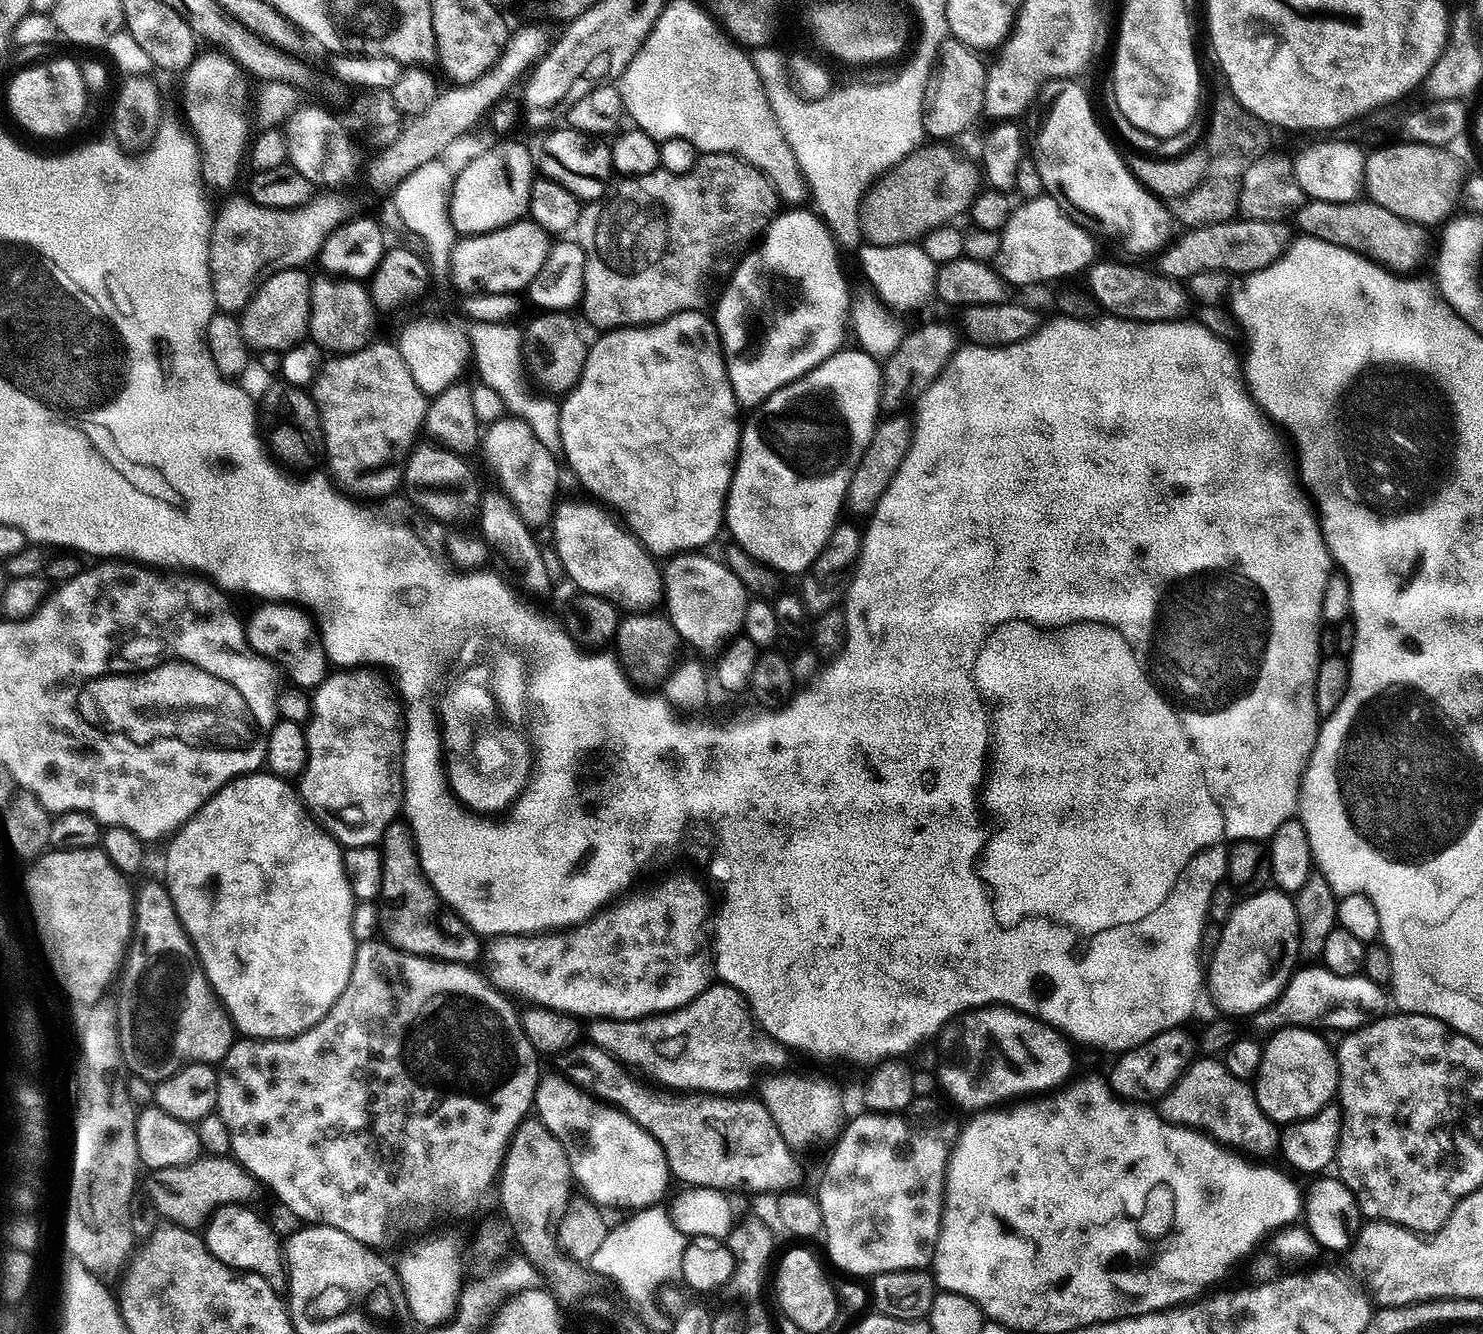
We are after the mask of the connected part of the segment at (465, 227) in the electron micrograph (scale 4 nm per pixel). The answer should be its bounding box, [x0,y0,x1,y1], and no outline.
[449,140,534,237]

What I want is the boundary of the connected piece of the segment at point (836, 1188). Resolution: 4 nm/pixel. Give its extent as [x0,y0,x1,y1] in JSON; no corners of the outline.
[815,1099,961,1278]

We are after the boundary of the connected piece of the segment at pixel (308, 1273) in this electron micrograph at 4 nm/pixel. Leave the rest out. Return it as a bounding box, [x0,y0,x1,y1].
[282,1222,372,1296]

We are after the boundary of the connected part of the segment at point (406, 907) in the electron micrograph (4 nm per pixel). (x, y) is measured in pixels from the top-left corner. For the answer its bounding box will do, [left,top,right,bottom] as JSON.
[378,822,482,965]

